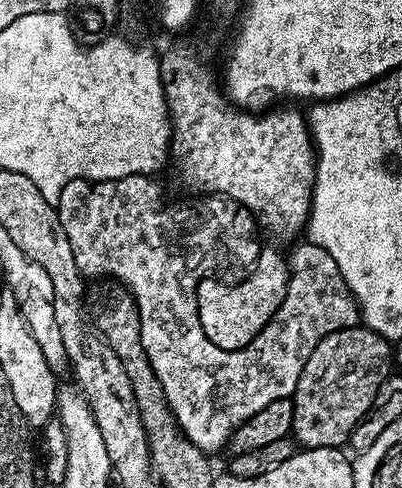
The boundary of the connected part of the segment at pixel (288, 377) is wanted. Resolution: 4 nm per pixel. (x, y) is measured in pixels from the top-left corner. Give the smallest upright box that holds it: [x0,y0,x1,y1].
[55,176,359,454]

